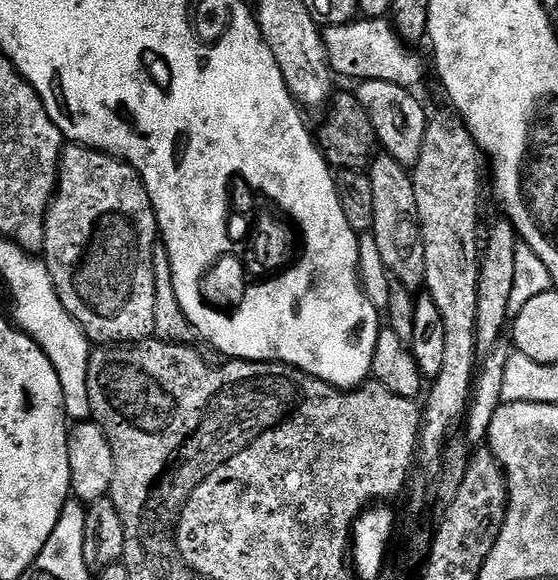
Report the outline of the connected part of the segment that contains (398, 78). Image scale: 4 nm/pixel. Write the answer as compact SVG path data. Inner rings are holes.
M365 18L343 25L325 26L322 32L330 67L339 77L356 79L357 82L392 82L405 89L416 89L424 77L421 57L408 50L397 30L387 18Z

